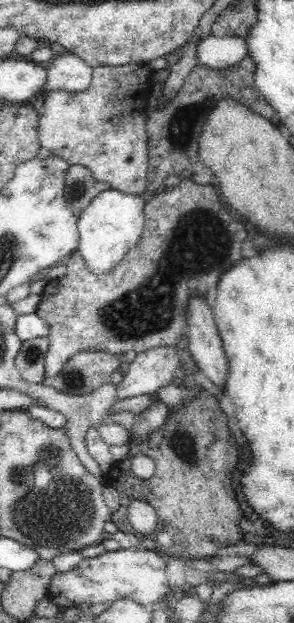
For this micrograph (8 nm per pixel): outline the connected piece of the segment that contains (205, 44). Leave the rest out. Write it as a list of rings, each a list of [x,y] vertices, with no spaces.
[[[210,35],[208,38],[200,39],[197,61],[206,68],[223,70],[237,64],[248,54],[245,38],[229,36],[216,38]]]

